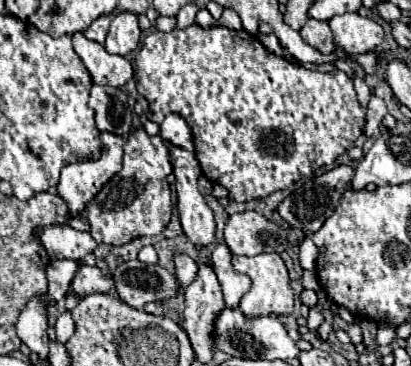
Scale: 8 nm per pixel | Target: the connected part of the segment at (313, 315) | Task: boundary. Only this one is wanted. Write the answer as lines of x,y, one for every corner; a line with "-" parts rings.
317,303
314,307
309,309
306,326
310,331
317,330
323,320
322,307
319,303

